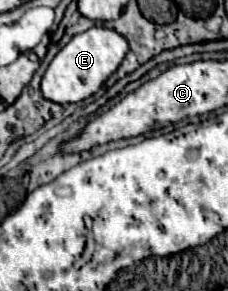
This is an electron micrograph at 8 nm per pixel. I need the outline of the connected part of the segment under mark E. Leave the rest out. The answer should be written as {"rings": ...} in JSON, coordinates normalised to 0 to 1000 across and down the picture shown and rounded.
{"rings":[[[412,89],[360,117],[333,117],[219,213],[184,261],[184,330],[246,357],[360,351],[421,323],[439,296],[509,247],[561,179],[561,144],[500,103]]]}

